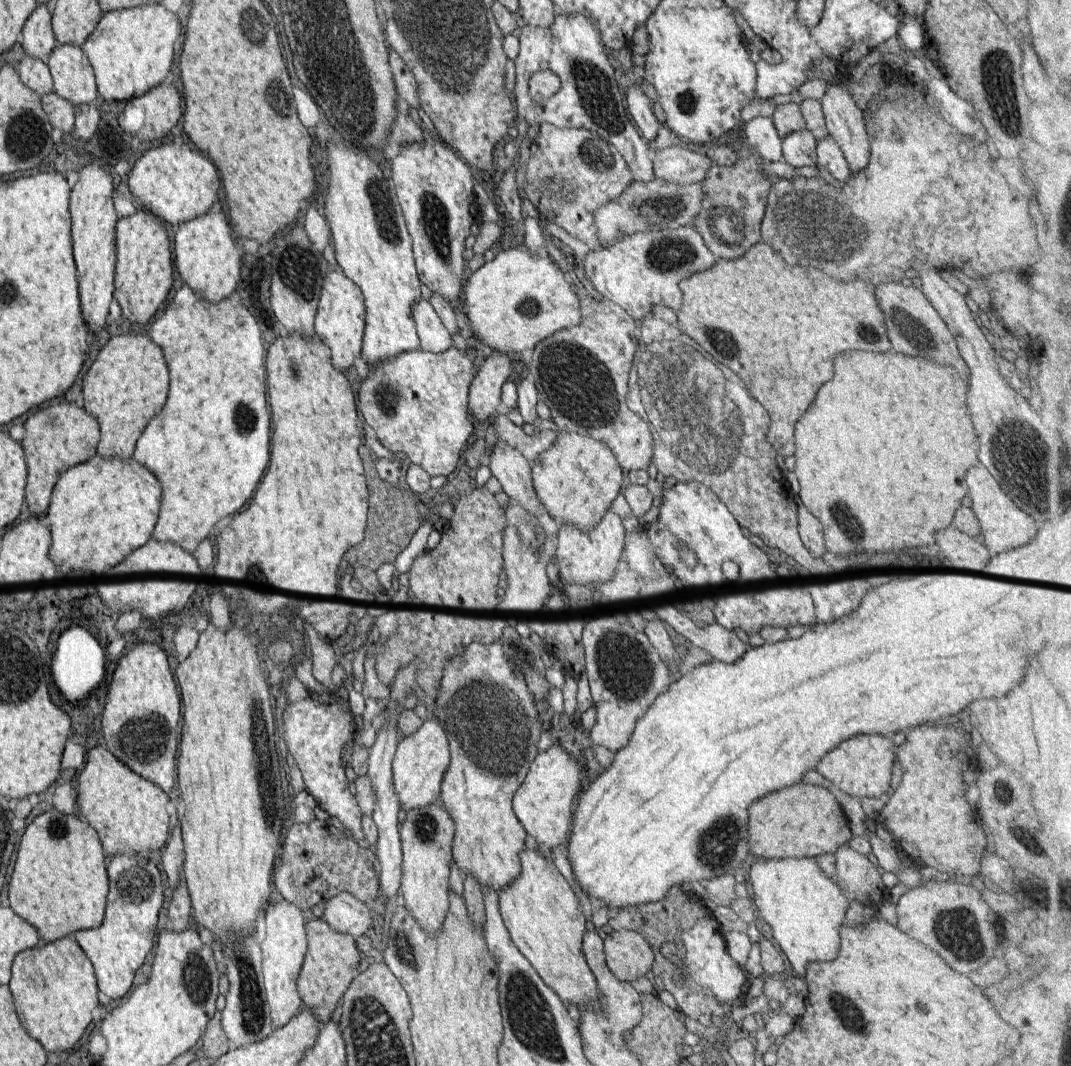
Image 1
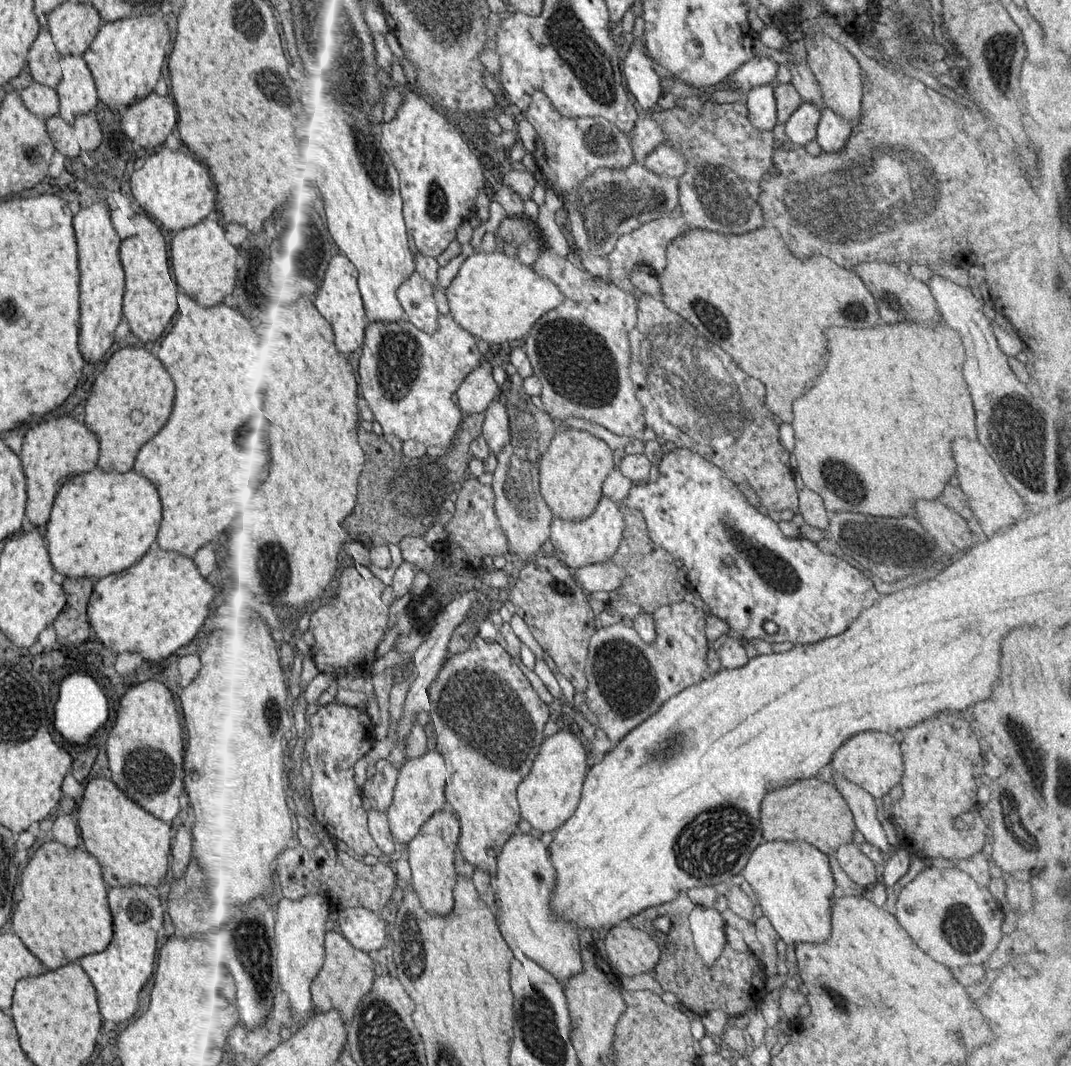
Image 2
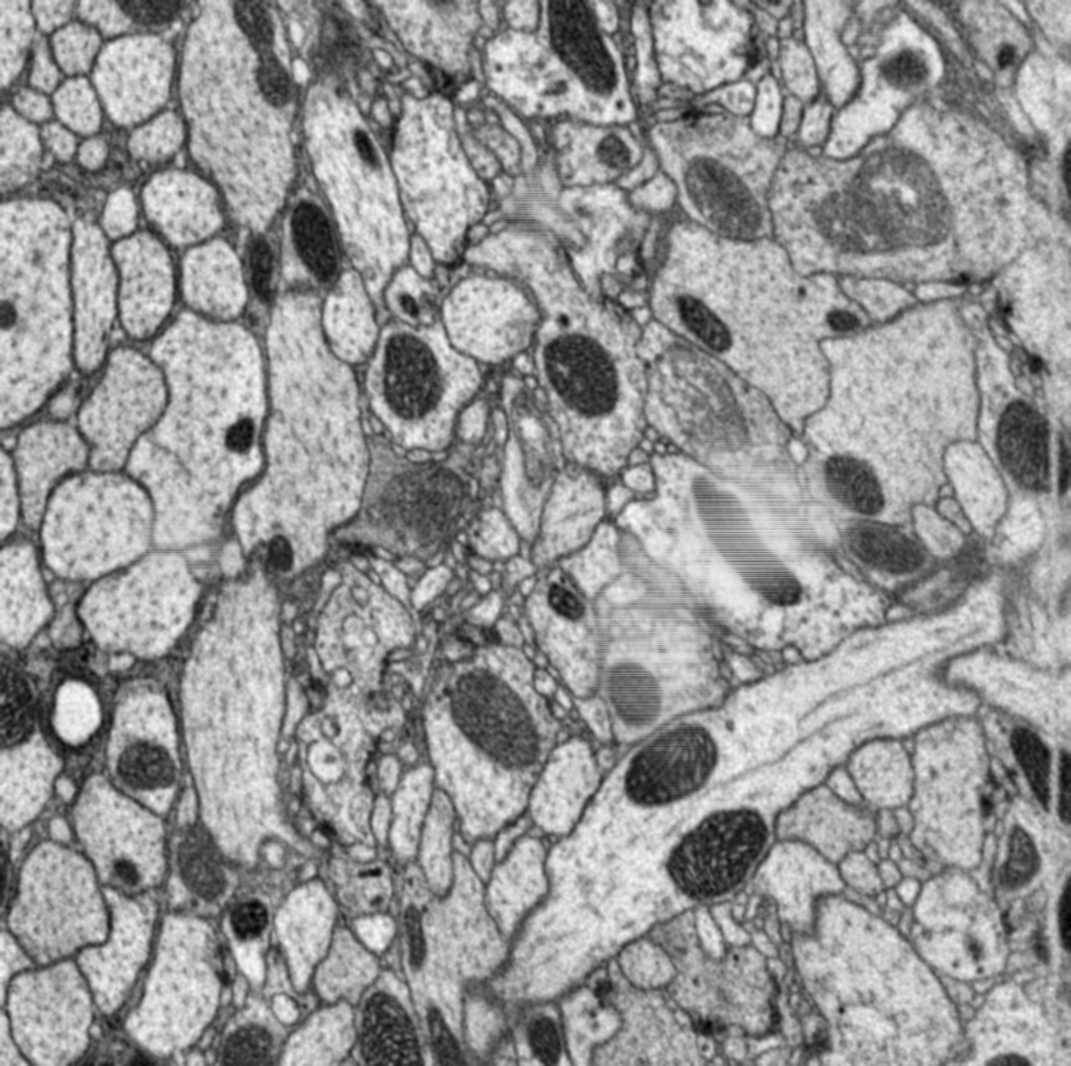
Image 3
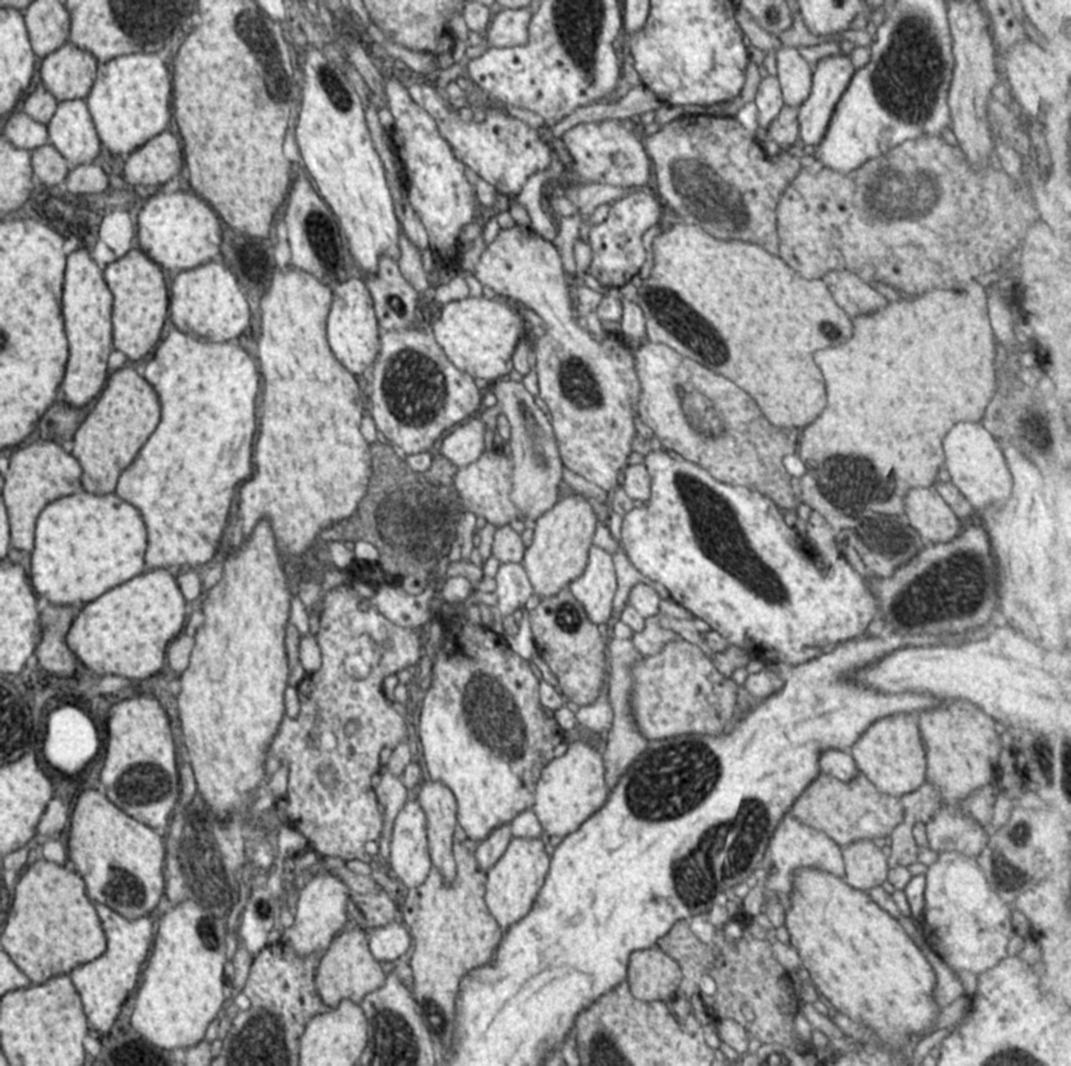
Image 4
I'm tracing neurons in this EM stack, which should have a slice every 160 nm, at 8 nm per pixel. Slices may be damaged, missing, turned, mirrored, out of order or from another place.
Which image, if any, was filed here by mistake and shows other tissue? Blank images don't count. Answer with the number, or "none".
none

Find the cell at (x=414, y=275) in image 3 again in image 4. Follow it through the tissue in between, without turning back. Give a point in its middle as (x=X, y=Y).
(x=396, y=302)

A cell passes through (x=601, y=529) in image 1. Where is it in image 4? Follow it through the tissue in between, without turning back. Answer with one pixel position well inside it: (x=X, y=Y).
(x=596, y=589)

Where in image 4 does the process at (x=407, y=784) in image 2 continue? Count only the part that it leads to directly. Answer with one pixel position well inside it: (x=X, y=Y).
(x=410, y=858)

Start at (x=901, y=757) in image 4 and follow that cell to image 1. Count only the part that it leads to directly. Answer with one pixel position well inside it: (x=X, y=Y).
(x=863, y=767)

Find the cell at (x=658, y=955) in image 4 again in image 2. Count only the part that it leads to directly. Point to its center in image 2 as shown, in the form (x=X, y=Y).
(x=631, y=951)

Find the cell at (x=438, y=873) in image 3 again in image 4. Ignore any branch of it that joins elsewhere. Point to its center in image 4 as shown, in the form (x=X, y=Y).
(x=439, y=802)

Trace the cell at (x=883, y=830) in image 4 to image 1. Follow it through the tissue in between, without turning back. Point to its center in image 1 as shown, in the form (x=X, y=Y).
(x=804, y=821)

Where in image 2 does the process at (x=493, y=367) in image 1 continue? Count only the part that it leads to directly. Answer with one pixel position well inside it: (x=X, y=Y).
(x=478, y=391)

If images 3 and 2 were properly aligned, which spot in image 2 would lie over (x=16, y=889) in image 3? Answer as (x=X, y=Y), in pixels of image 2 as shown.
(x=20, y=901)

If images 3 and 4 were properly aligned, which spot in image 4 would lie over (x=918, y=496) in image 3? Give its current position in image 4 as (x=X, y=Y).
(x=921, y=487)

